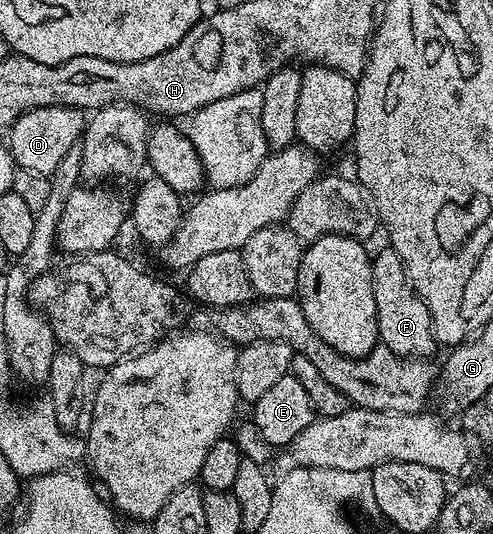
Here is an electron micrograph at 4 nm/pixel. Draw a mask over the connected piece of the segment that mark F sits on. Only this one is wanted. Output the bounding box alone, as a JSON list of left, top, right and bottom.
[371,249,438,359]

